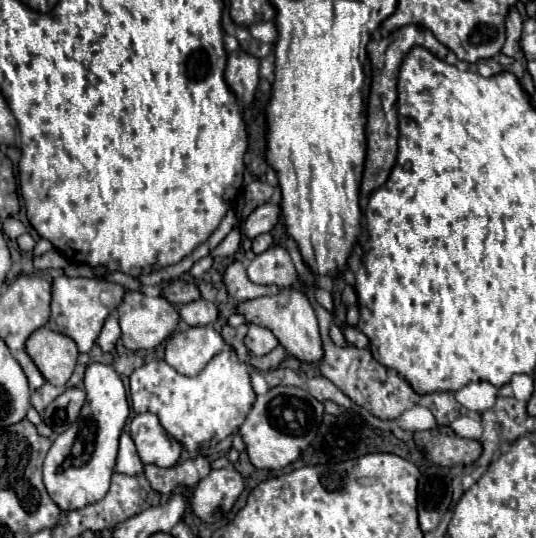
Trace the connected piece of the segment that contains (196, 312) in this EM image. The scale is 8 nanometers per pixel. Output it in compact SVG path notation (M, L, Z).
M201 298L201 300L189 302L185 306L179 306L179 316L189 326L207 326L207 324L217 320L219 310L213 302Z

